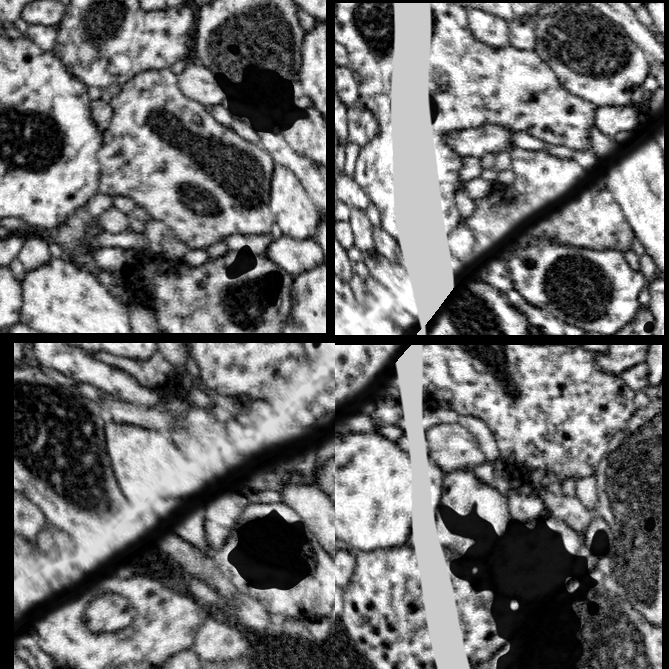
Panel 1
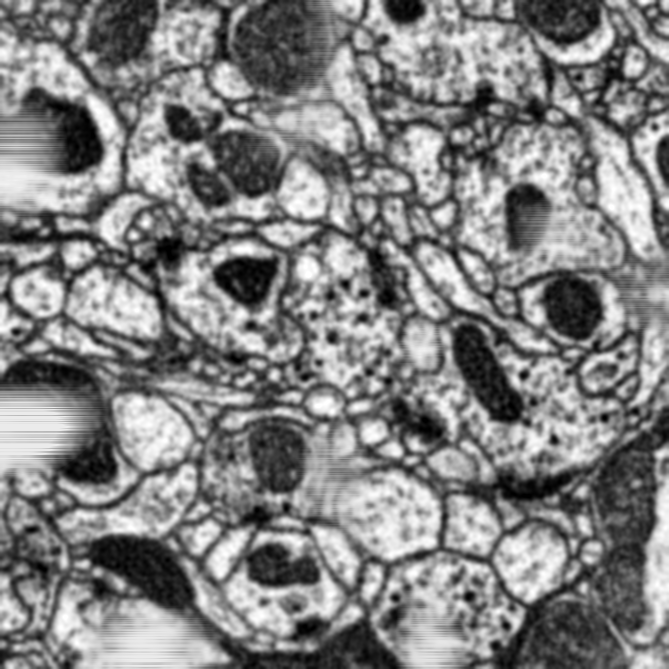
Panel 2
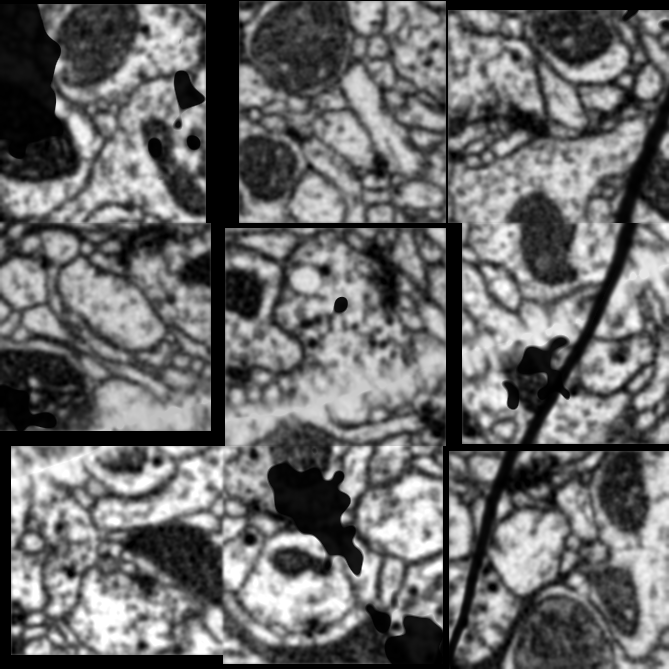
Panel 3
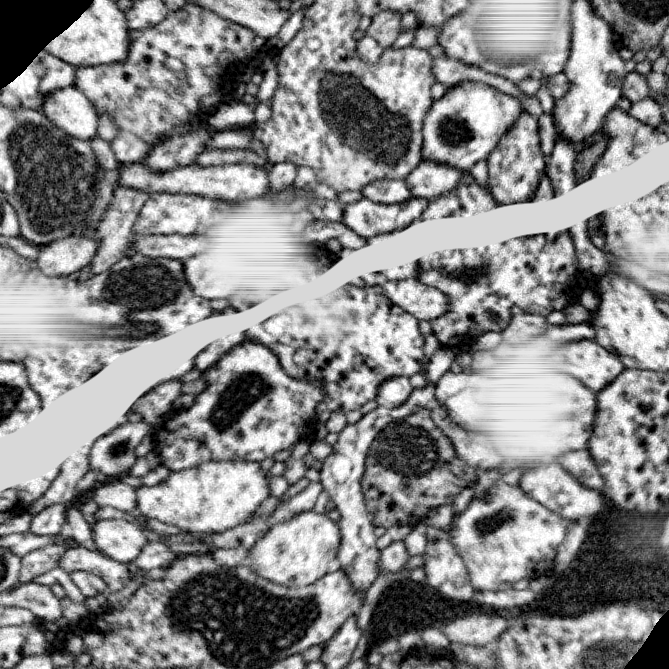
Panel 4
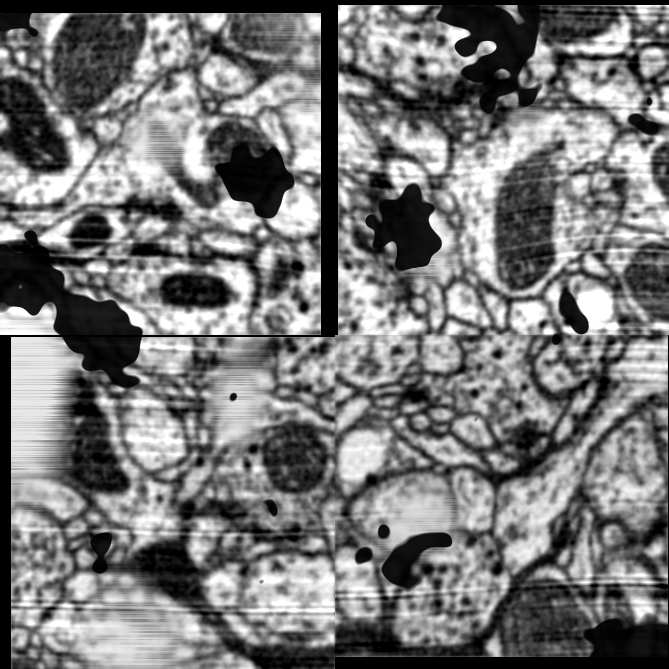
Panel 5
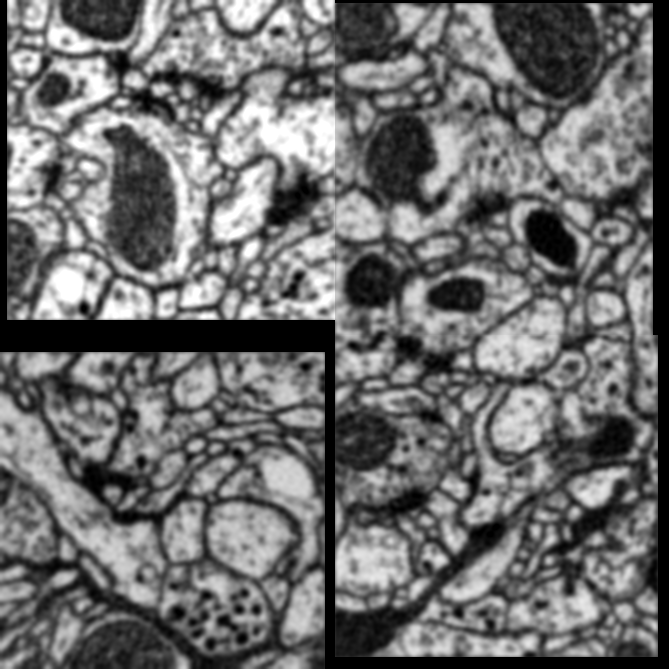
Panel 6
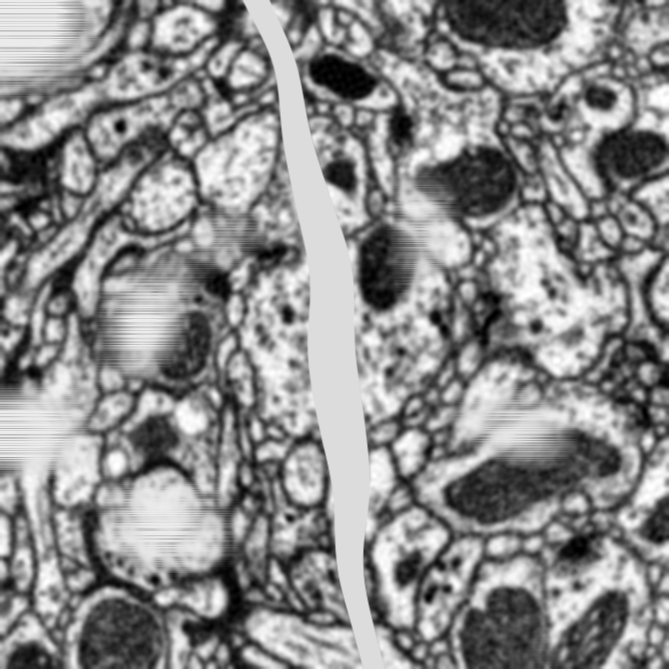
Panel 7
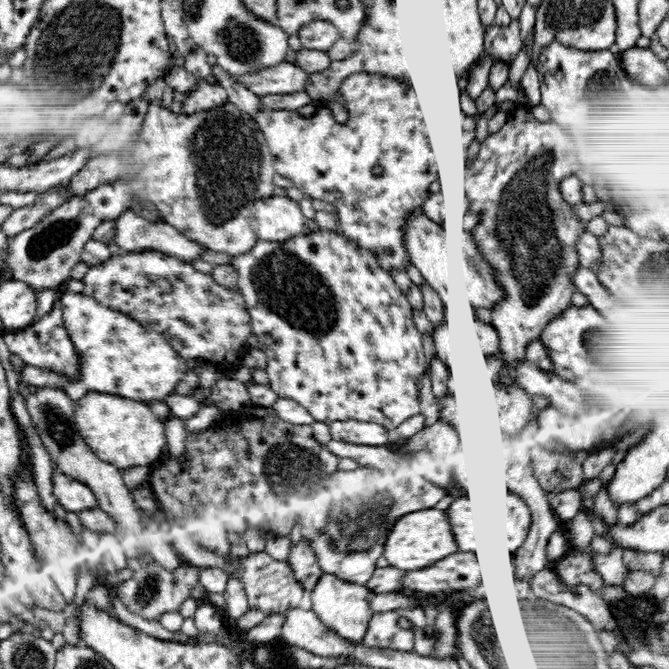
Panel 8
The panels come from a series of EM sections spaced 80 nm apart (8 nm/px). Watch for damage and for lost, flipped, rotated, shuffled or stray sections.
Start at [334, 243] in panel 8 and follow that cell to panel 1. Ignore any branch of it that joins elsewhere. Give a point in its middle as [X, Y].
[360, 356]

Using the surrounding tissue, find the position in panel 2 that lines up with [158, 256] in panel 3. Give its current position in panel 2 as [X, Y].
[174, 266]

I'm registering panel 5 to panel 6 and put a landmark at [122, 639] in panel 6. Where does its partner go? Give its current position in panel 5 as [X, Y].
[534, 599]

